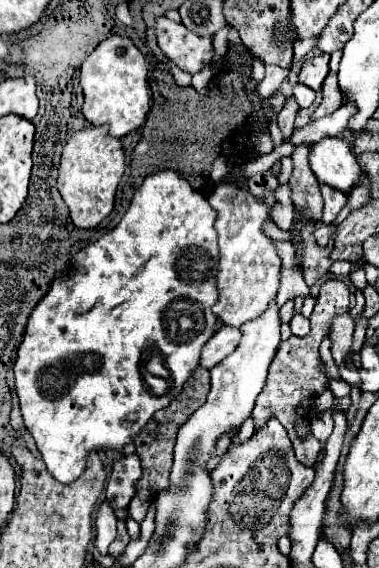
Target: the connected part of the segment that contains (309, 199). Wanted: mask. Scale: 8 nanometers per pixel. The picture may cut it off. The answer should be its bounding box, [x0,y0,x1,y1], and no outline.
[289,144,323,220]

